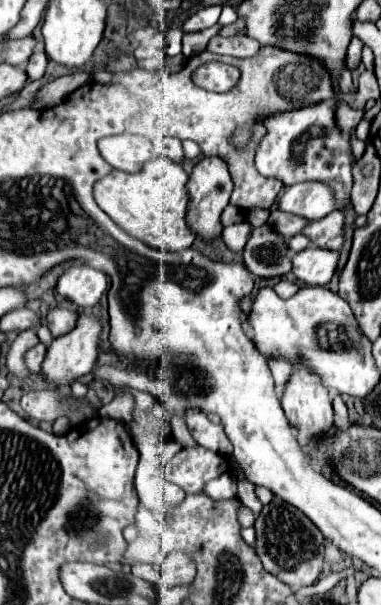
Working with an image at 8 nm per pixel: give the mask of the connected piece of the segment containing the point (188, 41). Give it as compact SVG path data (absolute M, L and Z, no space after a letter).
M214 24L214 26L210 26L208 30L202 30L202 32L196 32L196 34L184 34L184 38L182 38L182 40L184 40L184 50L182 50L184 56L190 58L190 56L194 56L194 54L204 52L208 40L210 40L212 36L216 36L218 30L220 30L220 26Z

